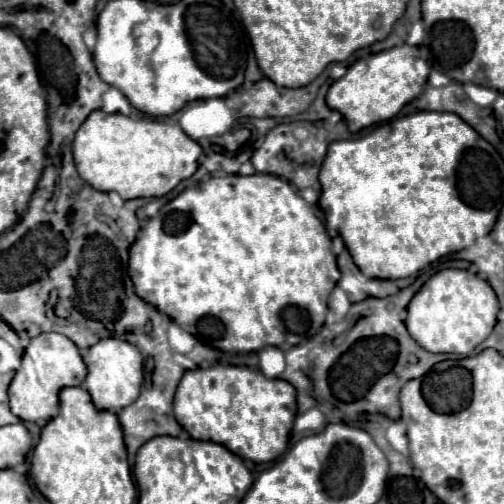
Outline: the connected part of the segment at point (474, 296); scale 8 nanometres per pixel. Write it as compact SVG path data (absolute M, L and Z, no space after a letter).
M443 269L413 295L405 325L417 345L429 353L469 355L493 331L497 313L499 301L485 279L465 269Z

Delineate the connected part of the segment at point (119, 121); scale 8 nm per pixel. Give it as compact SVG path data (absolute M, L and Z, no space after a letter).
M101 109L93 111L85 119L73 141L73 157L81 179L85 179L91 187L99 191L117 191L123 199L167 195L179 181L191 177L197 171L201 153L201 145L189 139L189 135L185 135L185 131L177 127L177 123L157 119L131 119L121 113L105 113Z

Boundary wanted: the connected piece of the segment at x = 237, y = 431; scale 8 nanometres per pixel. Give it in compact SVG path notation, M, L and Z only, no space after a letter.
M217 363L207 369L185 371L175 392L175 419L193 439L219 443L231 453L255 463L274 462L286 452L295 413L295 387L283 379L267 379L259 369L251 367L227 367Z

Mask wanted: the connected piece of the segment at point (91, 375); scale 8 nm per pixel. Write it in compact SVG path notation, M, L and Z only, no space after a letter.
M101 339L93 347L89 347L87 355L83 357L87 365L87 377L83 387L89 391L95 407L99 411L119 413L121 407L127 407L137 399L143 385L143 355L139 349L121 339Z

